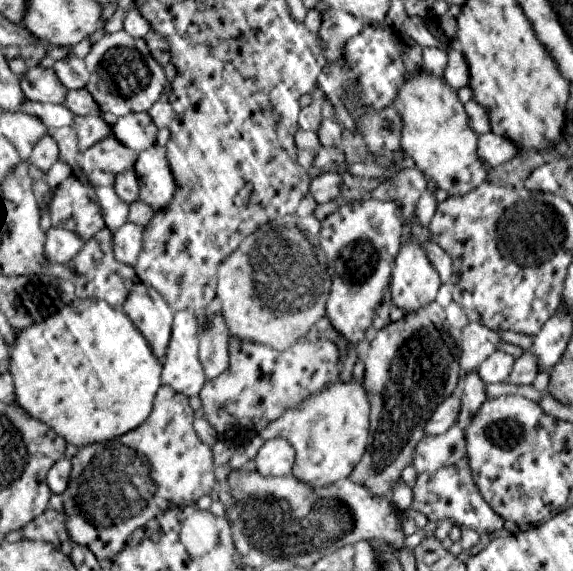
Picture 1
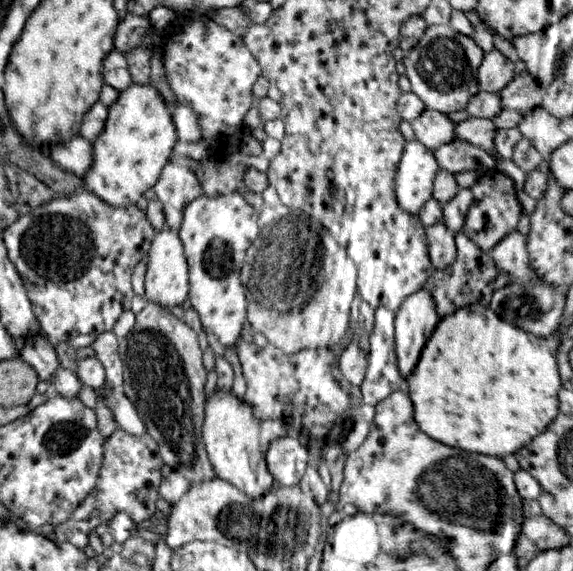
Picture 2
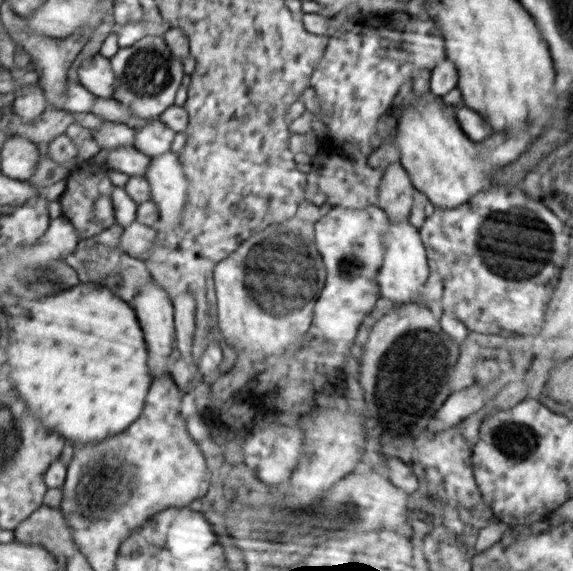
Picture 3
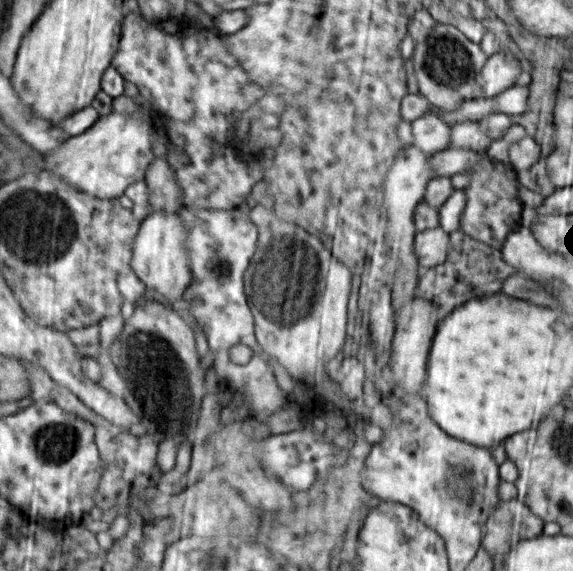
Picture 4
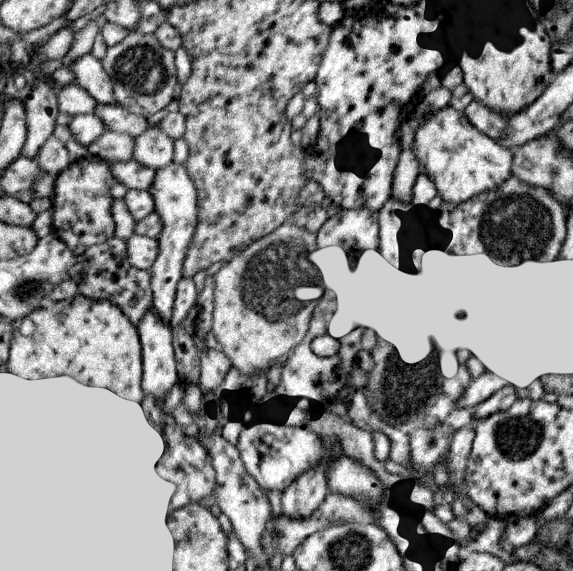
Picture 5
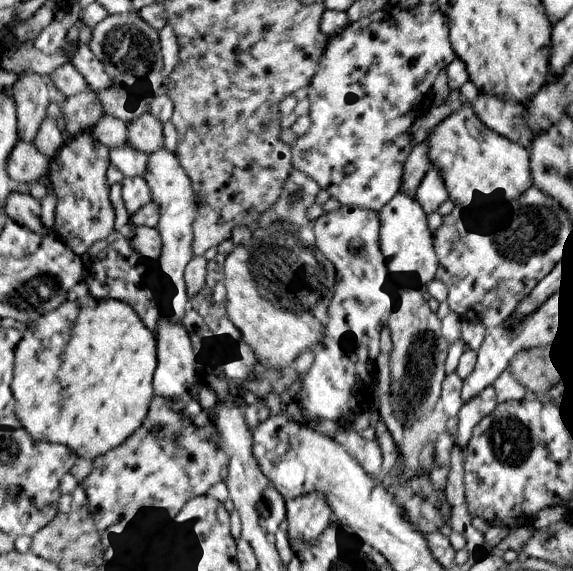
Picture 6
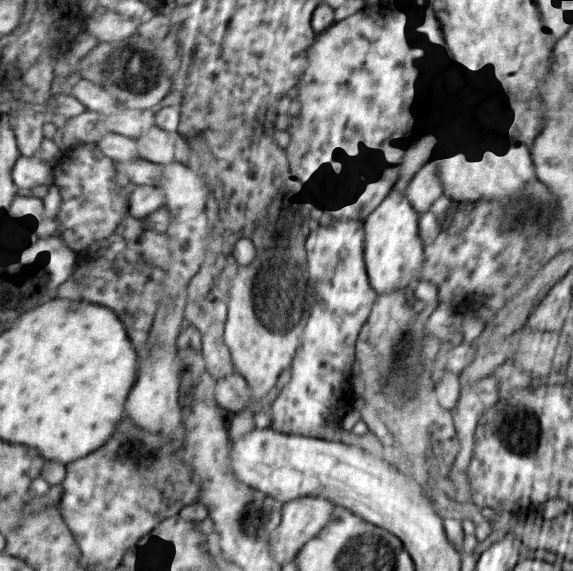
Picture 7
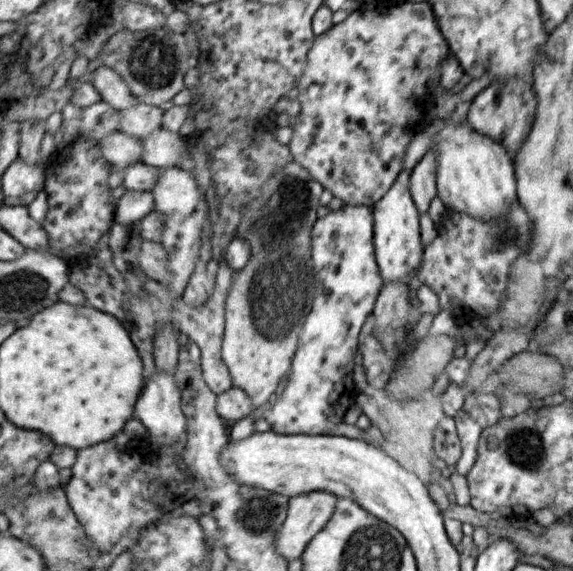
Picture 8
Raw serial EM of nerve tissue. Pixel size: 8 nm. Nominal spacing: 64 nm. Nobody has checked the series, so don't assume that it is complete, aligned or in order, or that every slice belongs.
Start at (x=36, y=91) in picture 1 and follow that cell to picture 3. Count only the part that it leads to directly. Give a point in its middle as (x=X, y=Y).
(x=77, y=100)

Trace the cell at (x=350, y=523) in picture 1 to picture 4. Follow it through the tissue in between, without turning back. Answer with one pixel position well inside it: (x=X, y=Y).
(x=294, y=536)

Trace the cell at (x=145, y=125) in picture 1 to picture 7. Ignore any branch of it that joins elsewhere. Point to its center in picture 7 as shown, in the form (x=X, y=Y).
(x=158, y=147)

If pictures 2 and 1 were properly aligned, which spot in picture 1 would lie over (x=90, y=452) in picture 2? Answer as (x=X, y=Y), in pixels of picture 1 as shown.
(x=480, y=449)

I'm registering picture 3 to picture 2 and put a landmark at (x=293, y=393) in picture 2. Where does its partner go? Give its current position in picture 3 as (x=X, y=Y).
(x=264, y=385)

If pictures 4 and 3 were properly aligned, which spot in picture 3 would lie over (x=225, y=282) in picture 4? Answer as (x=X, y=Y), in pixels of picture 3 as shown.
(x=344, y=278)

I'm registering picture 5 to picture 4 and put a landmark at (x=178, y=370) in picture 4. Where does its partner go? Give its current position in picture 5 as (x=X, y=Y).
(x=390, y=363)

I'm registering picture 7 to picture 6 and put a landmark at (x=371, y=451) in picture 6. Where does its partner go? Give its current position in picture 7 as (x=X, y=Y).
(x=368, y=443)

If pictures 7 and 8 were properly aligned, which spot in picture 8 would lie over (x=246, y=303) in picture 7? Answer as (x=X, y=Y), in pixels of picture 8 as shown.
(x=243, y=313)

